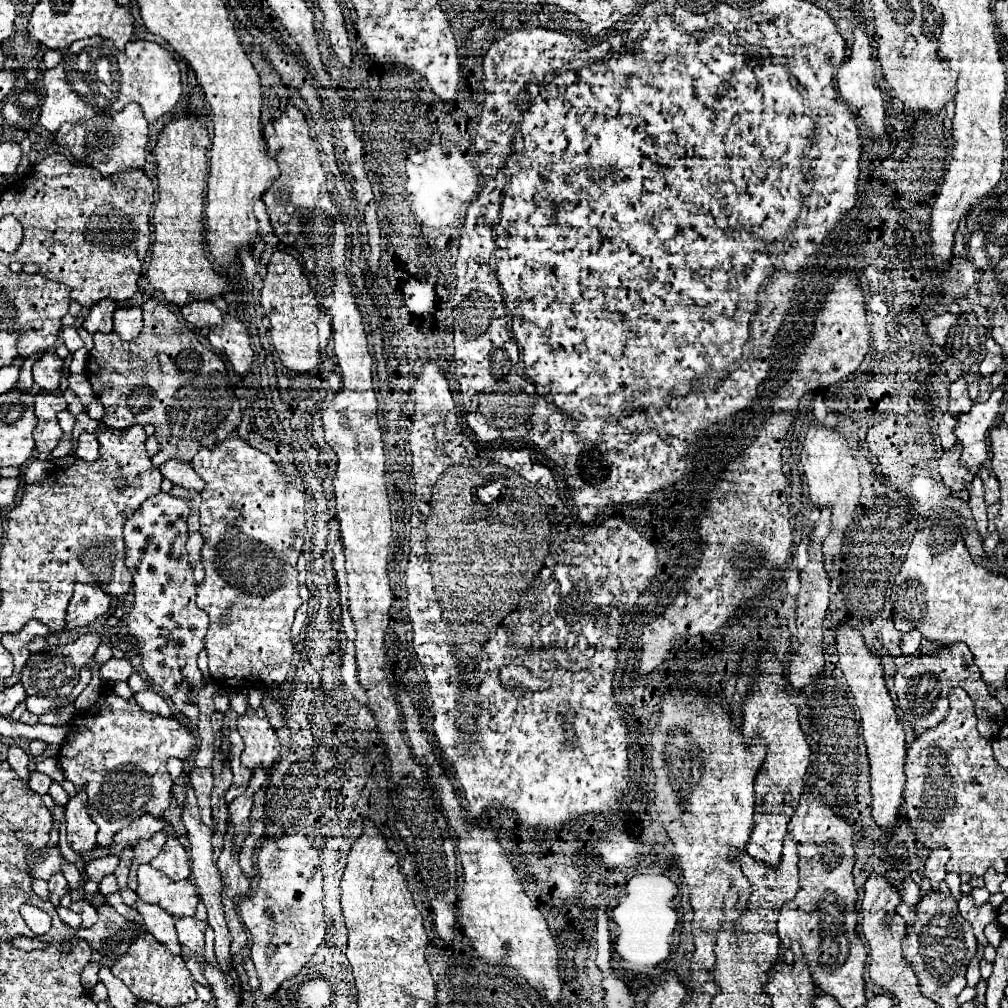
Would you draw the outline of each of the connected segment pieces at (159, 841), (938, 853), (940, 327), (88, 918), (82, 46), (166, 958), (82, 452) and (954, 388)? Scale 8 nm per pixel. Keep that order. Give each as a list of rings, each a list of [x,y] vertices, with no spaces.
[[[162,829],[160,833],[156,833],[152,839],[144,839],[138,841],[138,845],[134,847],[134,863],[142,865],[142,863],[150,863],[158,851],[162,849],[162,845],[168,841],[168,831]]]
[[[944,847],[930,851],[930,857],[928,857],[928,861],[926,861],[926,871],[924,871],[924,873],[926,873],[926,877],[930,879],[932,889],[938,889],[940,881],[944,881],[944,875],[946,875],[944,865],[946,865],[948,857],[950,857],[950,853],[948,853],[948,849],[944,849]]]
[[[944,313],[944,315],[938,315],[938,317],[930,319],[928,325],[926,325],[926,327],[928,327],[928,335],[930,335],[940,347],[944,347],[952,323],[955,323],[955,321],[956,315],[952,315],[952,313]]]
[[[72,901],[70,909],[76,911],[82,917],[82,925],[84,927],[92,927],[98,921],[98,913],[96,913],[96,909],[88,901]]]
[[[90,37],[82,39],[70,45],[70,49],[64,53],[64,59],[58,63],[56,69],[48,69],[44,73],[44,87],[56,87],[56,93],[48,93],[44,97],[42,109],[40,109],[40,123],[54,133],[62,123],[78,123],[78,121],[88,121],[96,115],[104,113],[116,113],[124,109],[128,103],[138,103],[140,109],[144,111],[146,121],[156,121],[164,113],[170,113],[182,93],[180,85],[180,69],[174,61],[174,57],[158,43],[152,41],[130,41],[124,51],[118,51],[112,41],[102,39],[102,37]]]
[[[140,931],[138,939],[130,947],[130,951],[114,963],[112,975],[118,977],[138,999],[156,1003],[160,1007],[178,1007],[178,1005],[184,1005],[184,1003],[196,999],[194,979],[192,979],[192,973],[188,971],[184,959],[180,955],[170,953],[168,947],[164,943],[160,943],[158,939],[150,937],[148,931]]]
[[[82,433],[78,437],[78,447],[76,447],[74,455],[78,459],[84,459],[84,461],[96,461],[98,449],[100,449],[100,445],[96,441],[96,435],[94,433]]]
[[[958,379],[950,385],[950,413],[958,415],[962,411],[968,411],[972,407],[972,401],[968,397],[968,387],[964,379]]]

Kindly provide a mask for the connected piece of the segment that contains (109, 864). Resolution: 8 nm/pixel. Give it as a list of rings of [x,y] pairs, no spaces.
[[[108,855],[108,857],[100,857],[100,859],[94,859],[86,865],[86,877],[90,881],[96,881],[100,883],[104,875],[108,873],[114,873],[114,869],[118,867],[118,857],[116,855]]]

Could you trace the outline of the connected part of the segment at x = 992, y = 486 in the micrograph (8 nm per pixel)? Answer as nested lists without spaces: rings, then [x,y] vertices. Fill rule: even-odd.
[[[992,473],[984,481],[984,499],[986,499],[986,505],[992,505],[992,503],[1000,501],[1000,487],[998,487],[998,481]]]

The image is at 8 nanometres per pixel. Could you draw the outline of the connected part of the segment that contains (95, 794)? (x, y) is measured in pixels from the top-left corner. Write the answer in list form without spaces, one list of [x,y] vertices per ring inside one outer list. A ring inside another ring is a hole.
[[[112,689],[102,691],[98,701],[86,709],[78,711],[70,719],[70,727],[74,729],[68,743],[60,749],[60,767],[64,771],[66,781],[70,781],[76,791],[84,789],[88,795],[88,813],[92,821],[98,825],[98,845],[110,847],[114,833],[122,827],[128,827],[144,813],[152,813],[154,817],[162,817],[172,799],[172,777],[166,771],[166,761],[170,757],[190,757],[196,745],[196,737],[188,727],[184,727],[176,719],[160,717],[156,713],[146,713],[132,699],[118,697]]]

